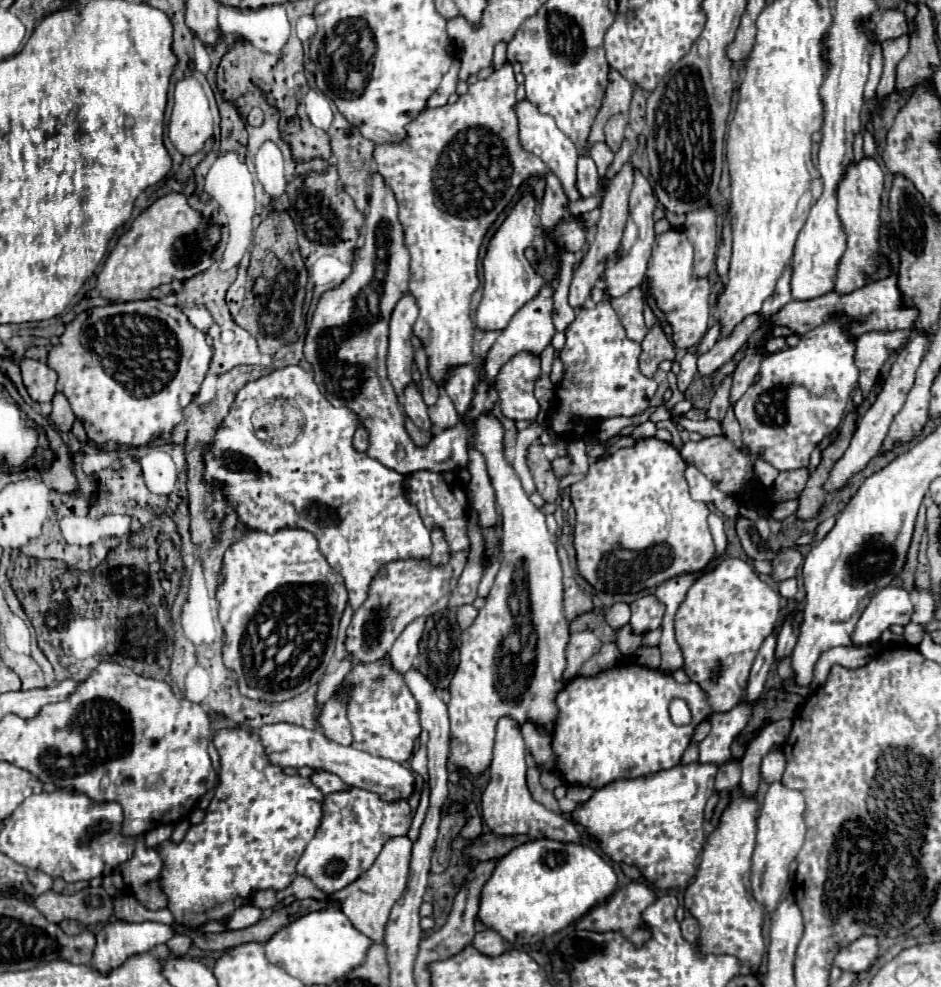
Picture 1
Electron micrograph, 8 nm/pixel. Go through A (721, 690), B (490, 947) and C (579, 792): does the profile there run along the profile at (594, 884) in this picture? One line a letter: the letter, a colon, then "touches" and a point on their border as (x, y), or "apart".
A: apart
B: touches (498, 933)
C: apart

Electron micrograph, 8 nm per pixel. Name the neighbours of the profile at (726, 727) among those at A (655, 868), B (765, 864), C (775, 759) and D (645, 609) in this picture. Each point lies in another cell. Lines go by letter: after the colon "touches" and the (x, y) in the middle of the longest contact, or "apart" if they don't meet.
A: touches (708, 762)
B: apart
C: apart
D: apart

